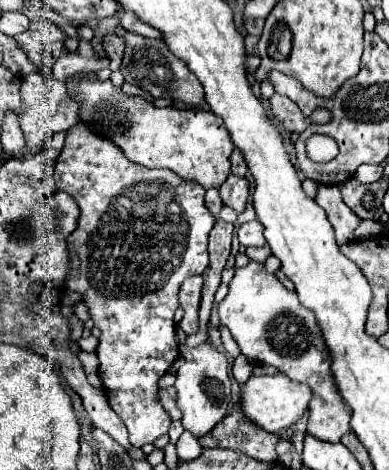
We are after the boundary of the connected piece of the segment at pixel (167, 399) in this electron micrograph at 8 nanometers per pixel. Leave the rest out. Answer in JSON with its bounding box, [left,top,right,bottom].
[158,388,182,420]

